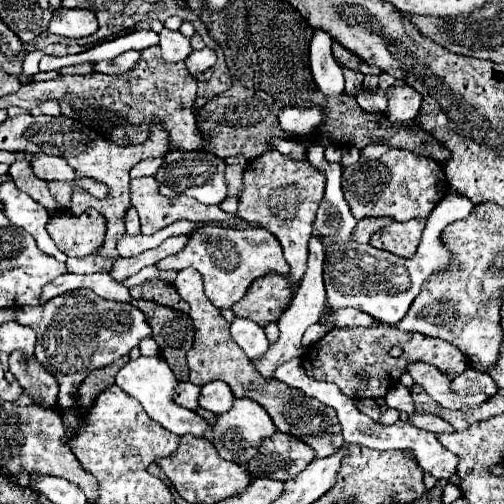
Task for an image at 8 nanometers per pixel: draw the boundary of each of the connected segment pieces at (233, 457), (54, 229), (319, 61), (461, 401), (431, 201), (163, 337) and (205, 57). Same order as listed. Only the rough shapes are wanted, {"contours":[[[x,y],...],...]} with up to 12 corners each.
{"contours":[[[236,398],[214,424],[224,460],[246,464],[276,432],[268,412]],[[96,210],[50,216],[46,230],[66,256],[82,258],[104,242]],[[314,30],[304,62],[326,96],[344,93],[332,36]],[[410,362],[408,372],[440,406],[458,410],[488,400],[458,396],[452,378],[428,362]],[[388,144],[342,172],[354,218],[426,218],[440,162]],[[132,300],[154,328],[162,358],[188,382],[194,324],[186,312]],[[212,48],[190,54],[190,74],[198,76],[214,66],[216,52]]]}

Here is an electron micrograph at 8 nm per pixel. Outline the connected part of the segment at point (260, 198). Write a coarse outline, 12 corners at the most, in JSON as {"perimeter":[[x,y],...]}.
{"perimeter":[[276,150],[250,160],[238,216],[280,240],[298,290],[324,172]]}

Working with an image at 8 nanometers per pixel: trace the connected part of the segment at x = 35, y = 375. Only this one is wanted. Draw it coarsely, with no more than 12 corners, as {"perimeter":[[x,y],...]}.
{"perimeter":[[10,354],[10,372],[36,406],[54,408],[58,382],[38,360]]}

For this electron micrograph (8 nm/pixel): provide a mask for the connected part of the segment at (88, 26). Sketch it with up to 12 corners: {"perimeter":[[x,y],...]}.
{"perimeter":[[58,8],[48,30],[86,38],[98,30],[90,10]]}

